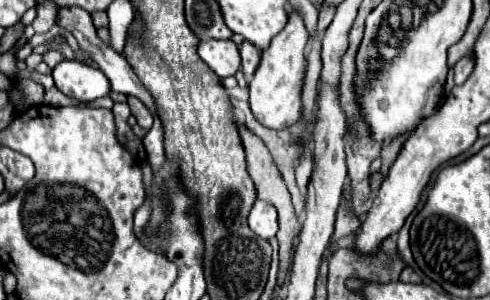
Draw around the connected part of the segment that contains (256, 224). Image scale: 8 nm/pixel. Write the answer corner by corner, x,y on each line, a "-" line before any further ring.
256,200
254,208
248,216
248,224
250,224
252,232
256,232
260,238
264,238
264,240
274,238
278,232
276,208
264,200

